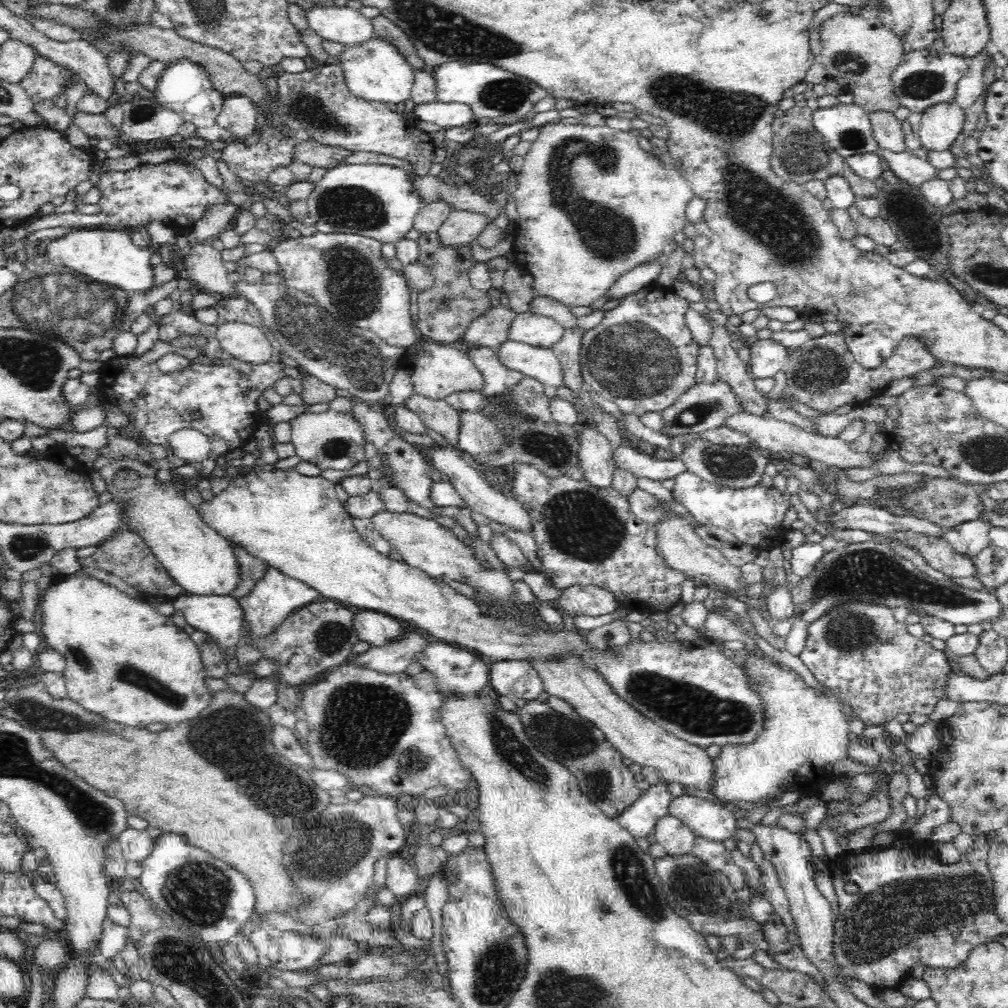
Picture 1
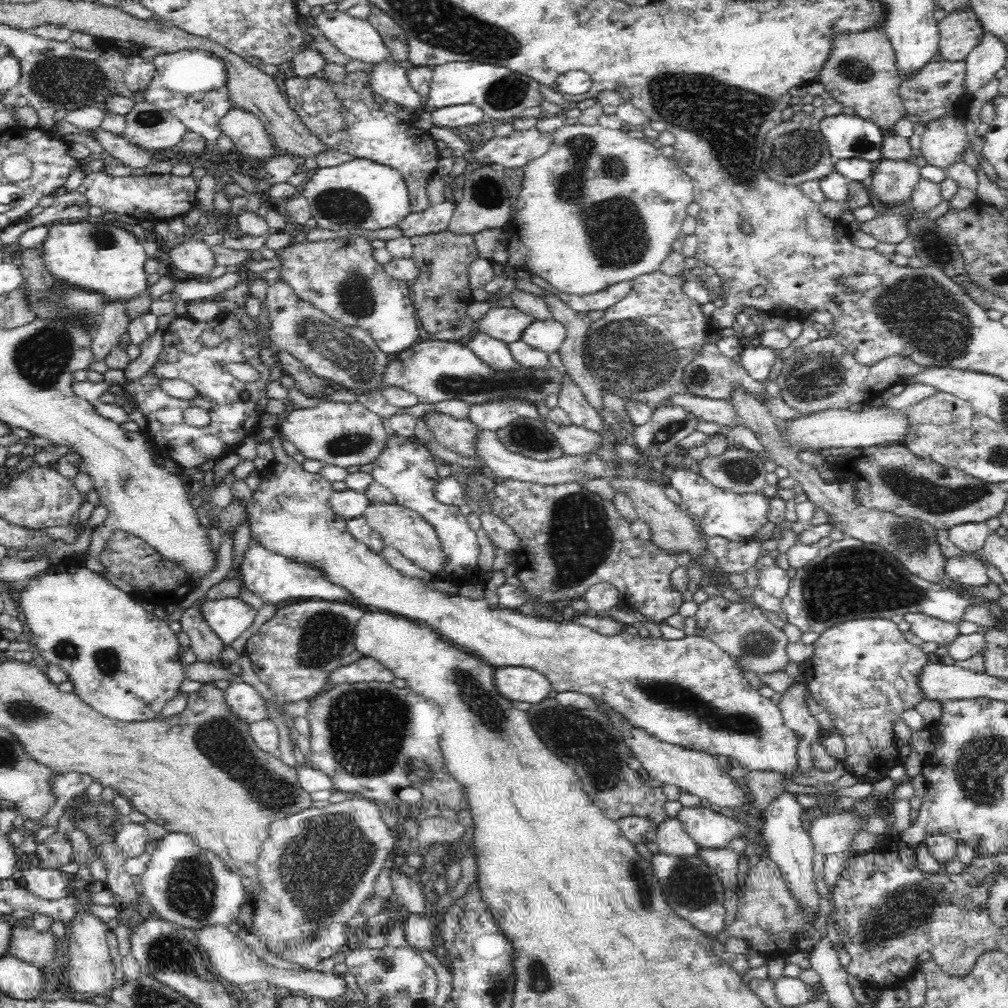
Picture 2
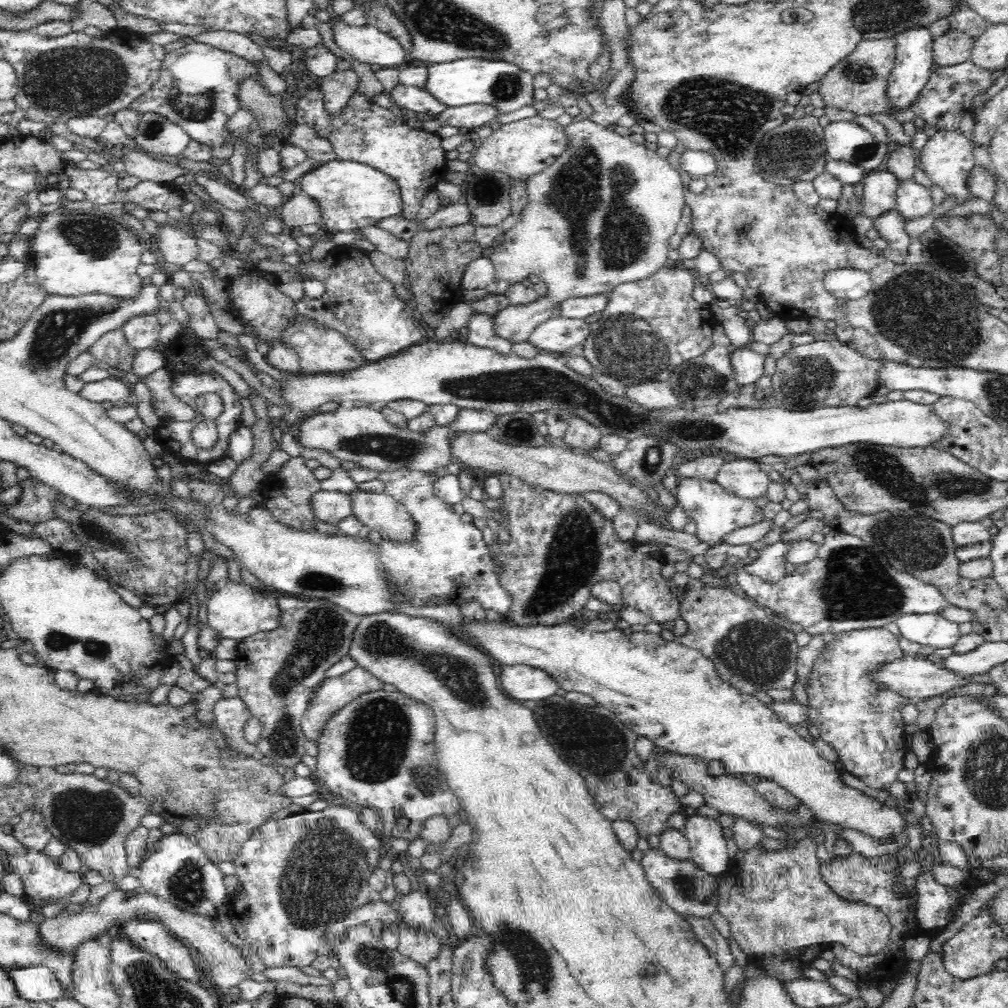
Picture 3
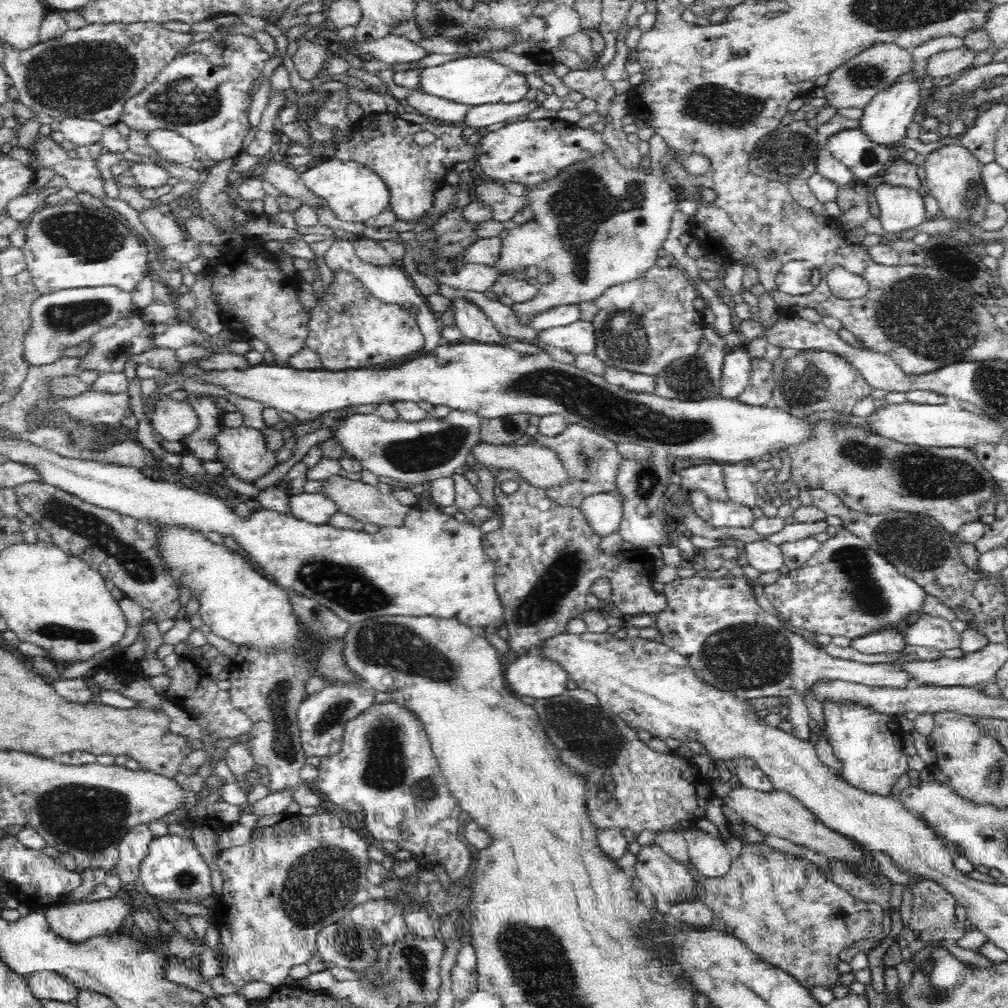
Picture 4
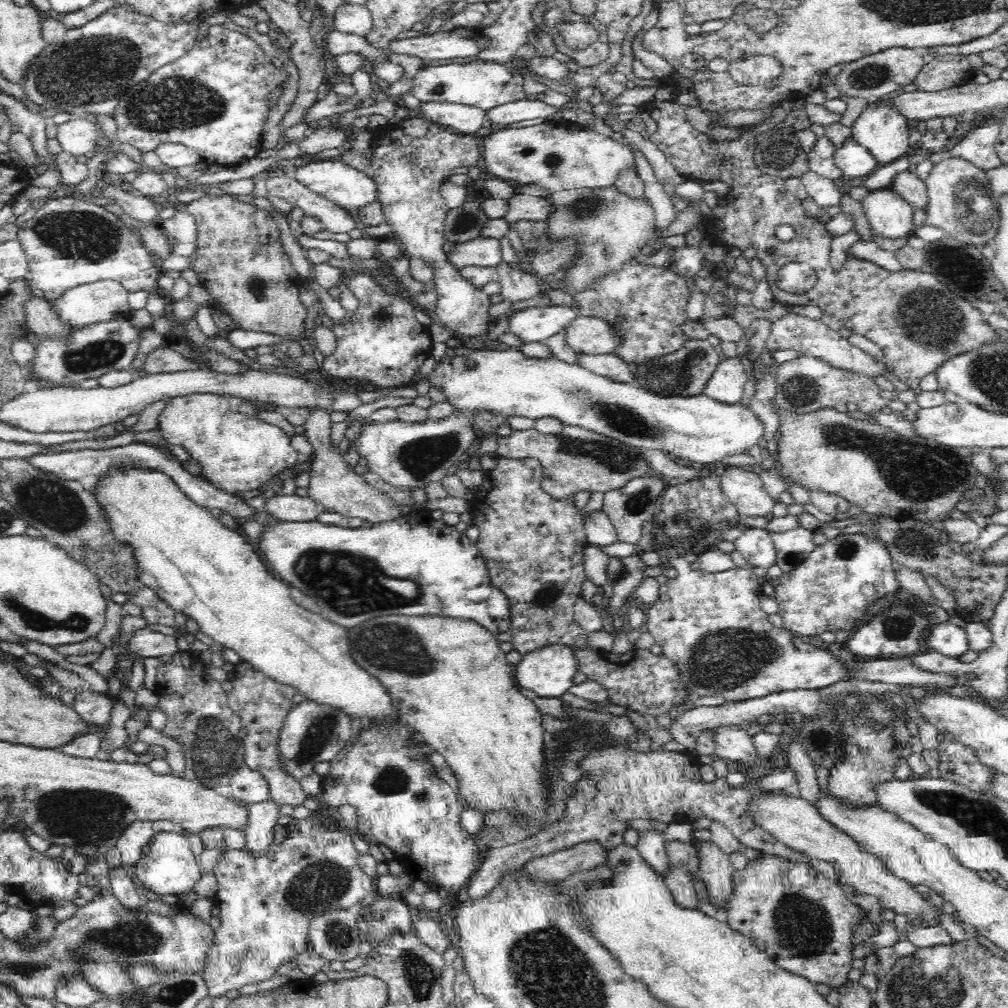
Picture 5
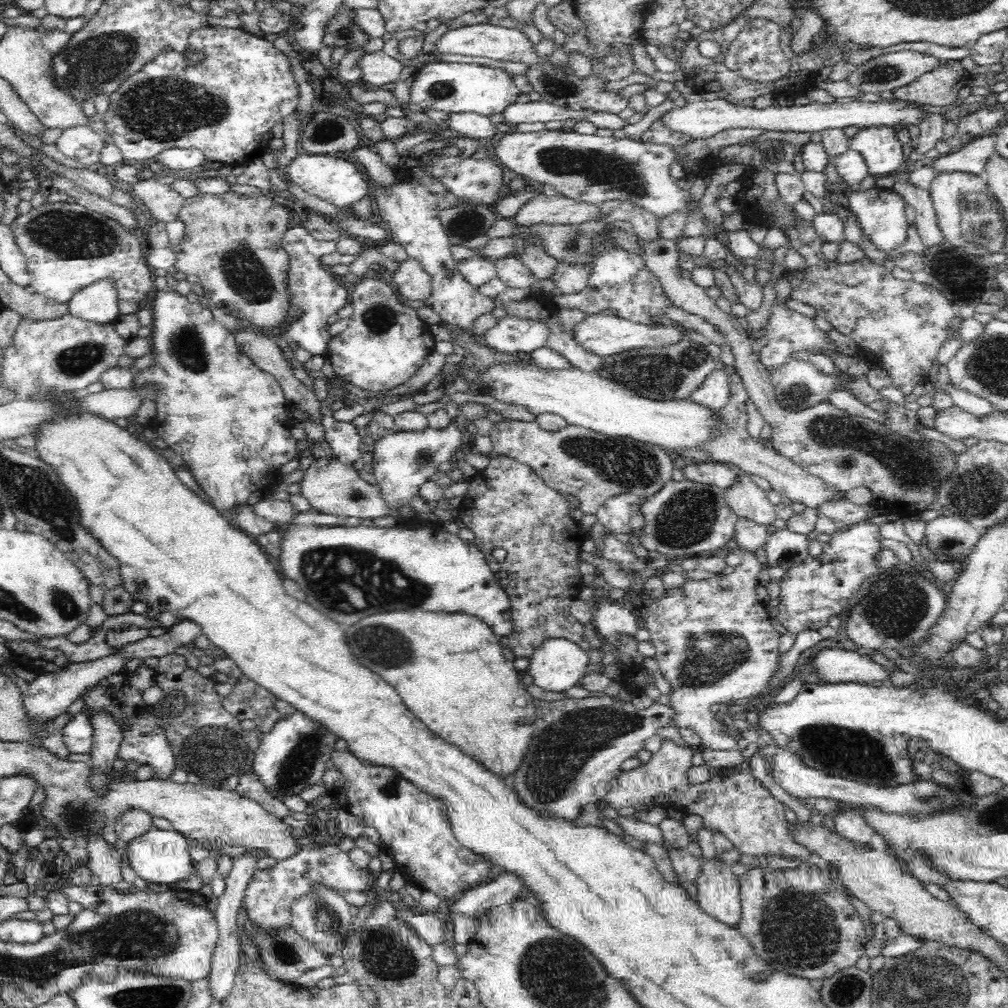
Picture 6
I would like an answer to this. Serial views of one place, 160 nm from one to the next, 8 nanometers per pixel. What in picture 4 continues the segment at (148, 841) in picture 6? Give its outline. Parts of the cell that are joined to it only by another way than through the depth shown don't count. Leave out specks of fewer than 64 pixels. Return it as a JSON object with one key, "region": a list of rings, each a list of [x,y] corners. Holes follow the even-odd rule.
{"region":[[[170,834],[154,837],[140,864],[139,878],[152,897],[178,902],[200,902],[212,896],[211,871],[190,836]]]}

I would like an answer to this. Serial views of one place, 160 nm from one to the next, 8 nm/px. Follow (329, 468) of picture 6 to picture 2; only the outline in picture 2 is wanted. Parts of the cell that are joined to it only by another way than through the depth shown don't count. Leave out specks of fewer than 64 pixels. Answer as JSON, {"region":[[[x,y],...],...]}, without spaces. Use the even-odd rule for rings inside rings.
{"region":[[[370,501],[364,509],[363,517],[368,526],[381,536],[384,545],[398,549],[416,566],[426,569],[434,577],[441,571],[443,553],[434,529],[415,511],[407,506],[386,501]]]}

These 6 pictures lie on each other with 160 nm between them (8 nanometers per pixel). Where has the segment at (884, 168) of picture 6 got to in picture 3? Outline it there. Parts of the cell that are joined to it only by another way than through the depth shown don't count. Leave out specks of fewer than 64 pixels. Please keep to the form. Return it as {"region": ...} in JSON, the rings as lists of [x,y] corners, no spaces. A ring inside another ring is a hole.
{"region":[[[914,28],[902,32],[896,39],[896,64],[892,70],[885,92],[888,115],[895,118],[899,113],[904,113],[918,100],[922,88],[926,86],[932,74],[932,49],[934,38],[928,28]]]}

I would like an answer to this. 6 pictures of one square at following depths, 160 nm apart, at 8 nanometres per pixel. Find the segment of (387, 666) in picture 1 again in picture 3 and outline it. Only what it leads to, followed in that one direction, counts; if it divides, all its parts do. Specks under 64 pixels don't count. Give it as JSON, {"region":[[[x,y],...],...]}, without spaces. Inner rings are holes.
{"region":[[[354,668],[346,674],[340,676],[326,678],[322,681],[317,689],[314,691],[305,713],[302,715],[302,729],[304,730],[306,739],[310,742],[314,742],[316,746],[320,744],[323,733],[326,731],[328,722],[333,718],[334,714],[339,710],[342,710],[345,706],[348,706],[350,702],[360,698],[362,694],[370,694],[370,692],[376,692],[383,690],[384,683],[375,679],[370,673],[362,671],[362,668]]]}

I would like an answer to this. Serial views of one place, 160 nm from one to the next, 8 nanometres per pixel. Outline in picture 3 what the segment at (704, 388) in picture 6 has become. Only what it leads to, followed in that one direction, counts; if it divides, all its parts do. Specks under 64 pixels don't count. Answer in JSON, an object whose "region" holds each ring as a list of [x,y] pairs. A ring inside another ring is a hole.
{"region":[[[748,347],[731,348],[733,381],[738,387],[754,384],[764,374],[766,355]]]}

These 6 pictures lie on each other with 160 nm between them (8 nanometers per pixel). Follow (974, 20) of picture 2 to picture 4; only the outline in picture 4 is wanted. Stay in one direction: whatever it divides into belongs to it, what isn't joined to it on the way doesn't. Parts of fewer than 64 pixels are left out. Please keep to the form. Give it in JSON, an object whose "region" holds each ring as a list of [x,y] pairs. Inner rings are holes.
{"region":[[[965,45],[962,48],[944,50],[927,59],[926,74],[932,78],[946,78],[951,74],[958,75],[969,68],[975,54]]]}

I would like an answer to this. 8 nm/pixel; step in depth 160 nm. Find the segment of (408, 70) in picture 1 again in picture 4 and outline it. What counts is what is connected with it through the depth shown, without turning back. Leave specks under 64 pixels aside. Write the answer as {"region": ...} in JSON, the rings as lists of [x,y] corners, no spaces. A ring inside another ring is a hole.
{"region":[[[412,89],[411,94],[403,102],[416,113],[426,115],[431,121],[446,125],[464,126],[471,109],[466,104],[430,96],[419,89]]]}

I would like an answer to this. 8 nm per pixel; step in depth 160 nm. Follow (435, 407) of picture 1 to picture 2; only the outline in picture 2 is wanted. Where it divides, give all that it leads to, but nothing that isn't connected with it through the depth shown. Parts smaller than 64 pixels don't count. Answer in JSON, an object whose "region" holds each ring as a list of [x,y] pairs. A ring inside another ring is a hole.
{"region":[[[437,412],[426,413],[424,422],[442,446],[464,458],[480,460],[477,446],[481,428],[476,422],[470,418],[456,420]]]}

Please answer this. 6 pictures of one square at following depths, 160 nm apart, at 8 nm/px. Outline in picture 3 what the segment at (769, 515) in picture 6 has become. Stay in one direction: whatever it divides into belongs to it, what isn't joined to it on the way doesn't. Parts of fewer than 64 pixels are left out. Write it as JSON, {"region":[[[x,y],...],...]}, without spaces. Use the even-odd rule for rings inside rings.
{"region":[[[734,459],[725,462],[718,472],[715,480],[722,488],[726,489],[728,494],[737,496],[738,498],[748,498],[756,500],[762,498],[767,493],[770,480],[768,474],[760,469],[759,461]]]}

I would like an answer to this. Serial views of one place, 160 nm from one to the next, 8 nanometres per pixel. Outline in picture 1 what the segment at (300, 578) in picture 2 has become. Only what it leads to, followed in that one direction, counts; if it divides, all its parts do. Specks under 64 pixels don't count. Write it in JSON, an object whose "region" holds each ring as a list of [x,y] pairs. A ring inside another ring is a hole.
{"region":[[[266,560],[263,561],[263,564],[266,565],[264,574],[256,581],[251,592],[239,600],[248,625],[246,631],[250,633],[248,642],[251,644],[258,636],[266,636],[266,634],[274,632],[276,626],[281,625],[291,613],[310,605],[312,602],[324,599],[322,594],[302,580],[295,579],[280,569],[267,565]]]}

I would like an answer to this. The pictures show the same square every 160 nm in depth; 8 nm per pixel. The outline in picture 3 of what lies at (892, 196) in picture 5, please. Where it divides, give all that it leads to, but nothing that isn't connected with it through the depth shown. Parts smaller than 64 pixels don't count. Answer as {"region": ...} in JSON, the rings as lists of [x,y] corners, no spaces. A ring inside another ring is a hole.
{"region":[[[912,179],[898,184],[893,209],[904,222],[912,222],[922,216],[928,216],[934,207],[930,188],[916,183]]]}

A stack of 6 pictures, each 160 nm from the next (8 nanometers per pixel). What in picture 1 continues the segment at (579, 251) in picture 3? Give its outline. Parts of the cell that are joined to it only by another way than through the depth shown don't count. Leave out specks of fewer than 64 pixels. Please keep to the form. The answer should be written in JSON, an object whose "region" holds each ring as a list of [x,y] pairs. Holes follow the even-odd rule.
{"region":[[[554,122],[541,126],[540,134],[533,142],[533,148],[525,157],[524,167],[518,177],[518,188],[514,194],[514,201],[518,215],[516,230],[512,239],[512,253],[521,269],[532,275],[532,290],[536,295],[542,295],[557,300],[566,306],[595,306],[621,276],[634,268],[644,267],[659,259],[670,251],[674,236],[678,230],[683,230],[688,222],[686,206],[692,201],[695,193],[688,180],[677,172],[675,168],[664,168],[662,160],[650,152],[646,152],[638,143],[636,136],[630,132],[621,132],[608,126],[585,126],[582,124],[562,124]],[[505,305],[489,307],[482,316],[472,321],[461,341],[470,347],[486,345],[497,349],[510,340],[510,324],[516,315],[517,313]]]}

